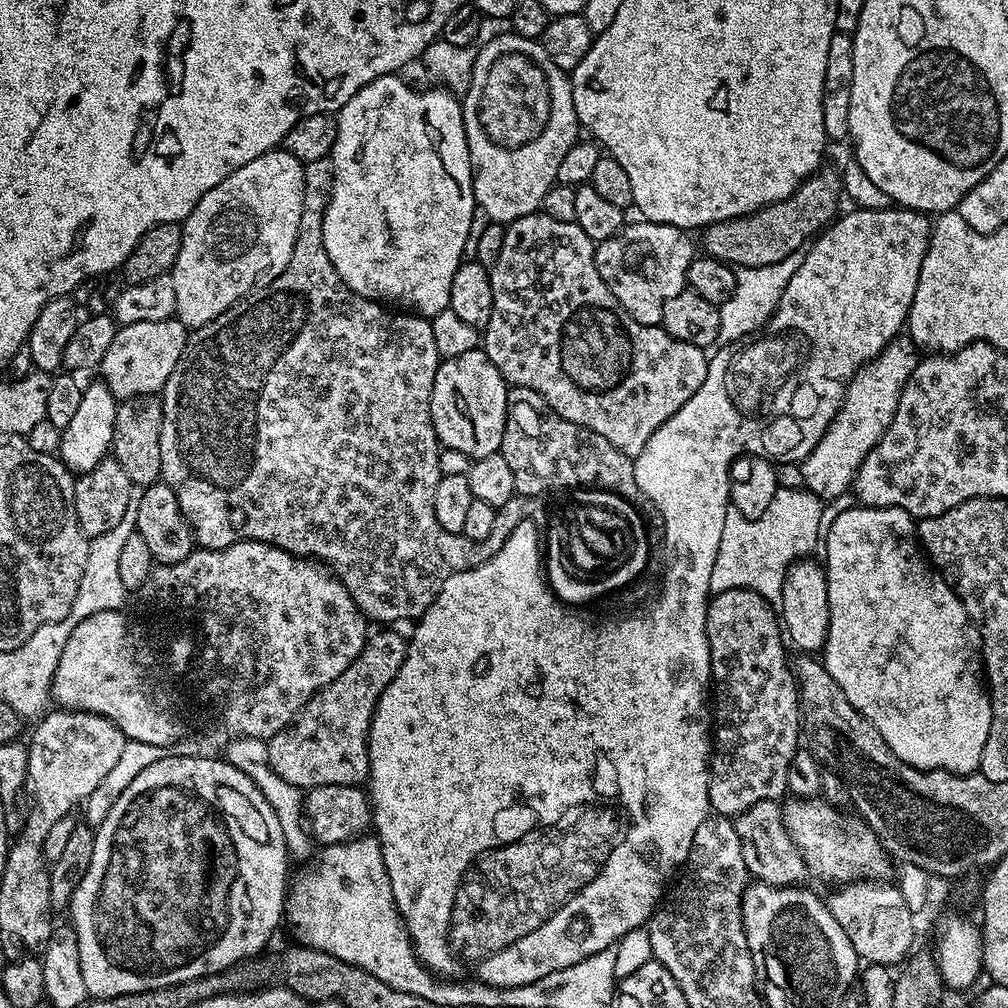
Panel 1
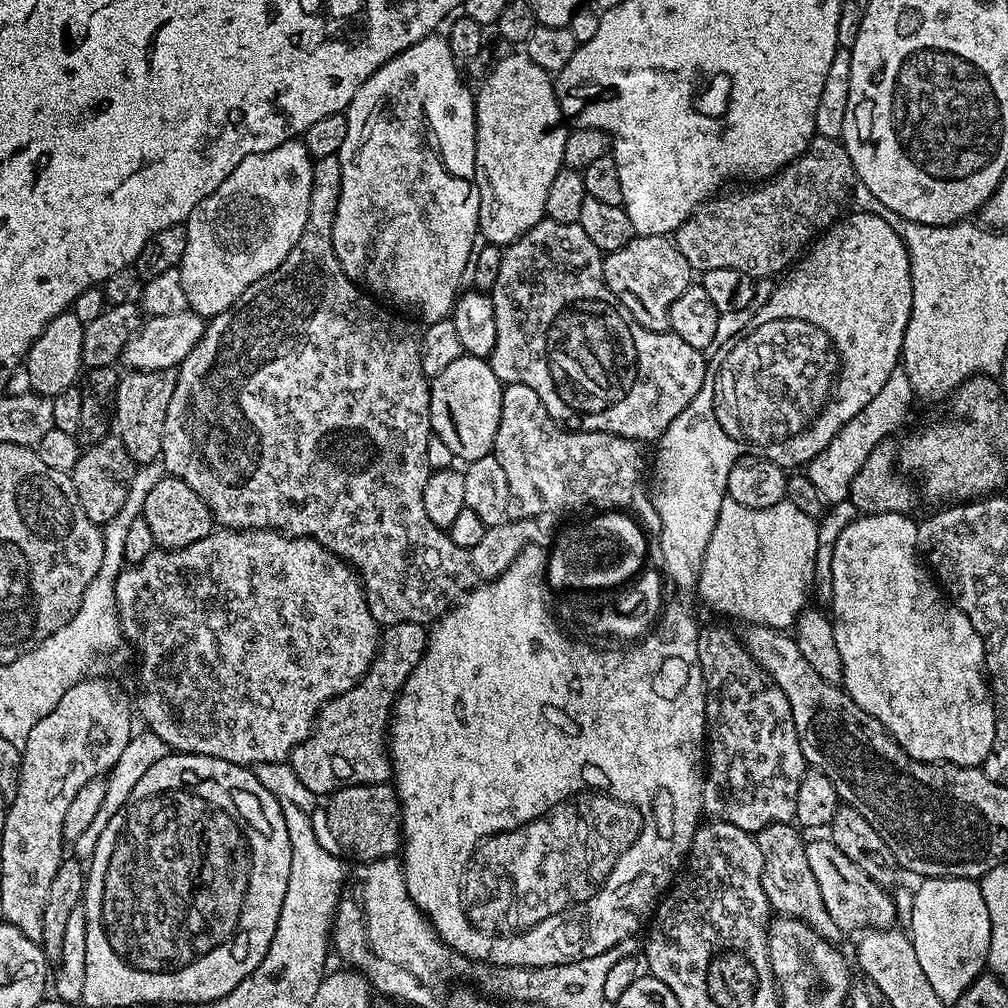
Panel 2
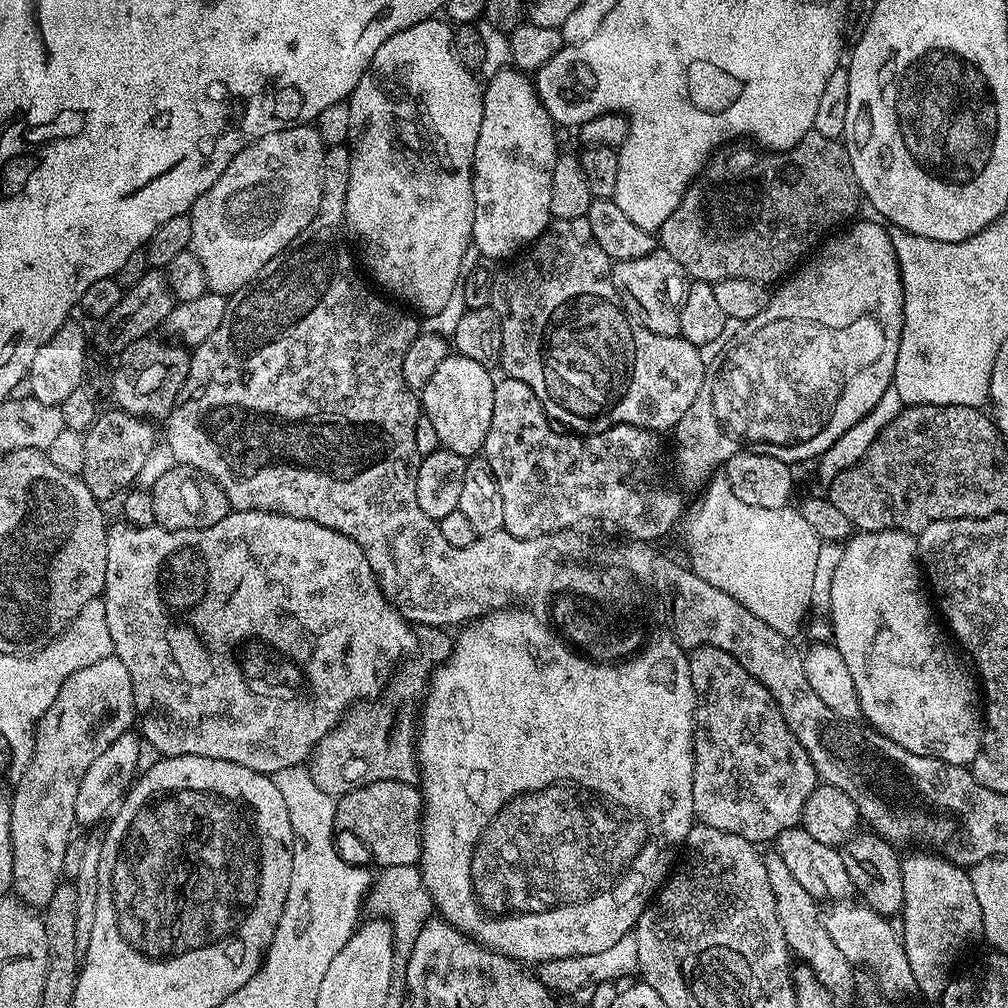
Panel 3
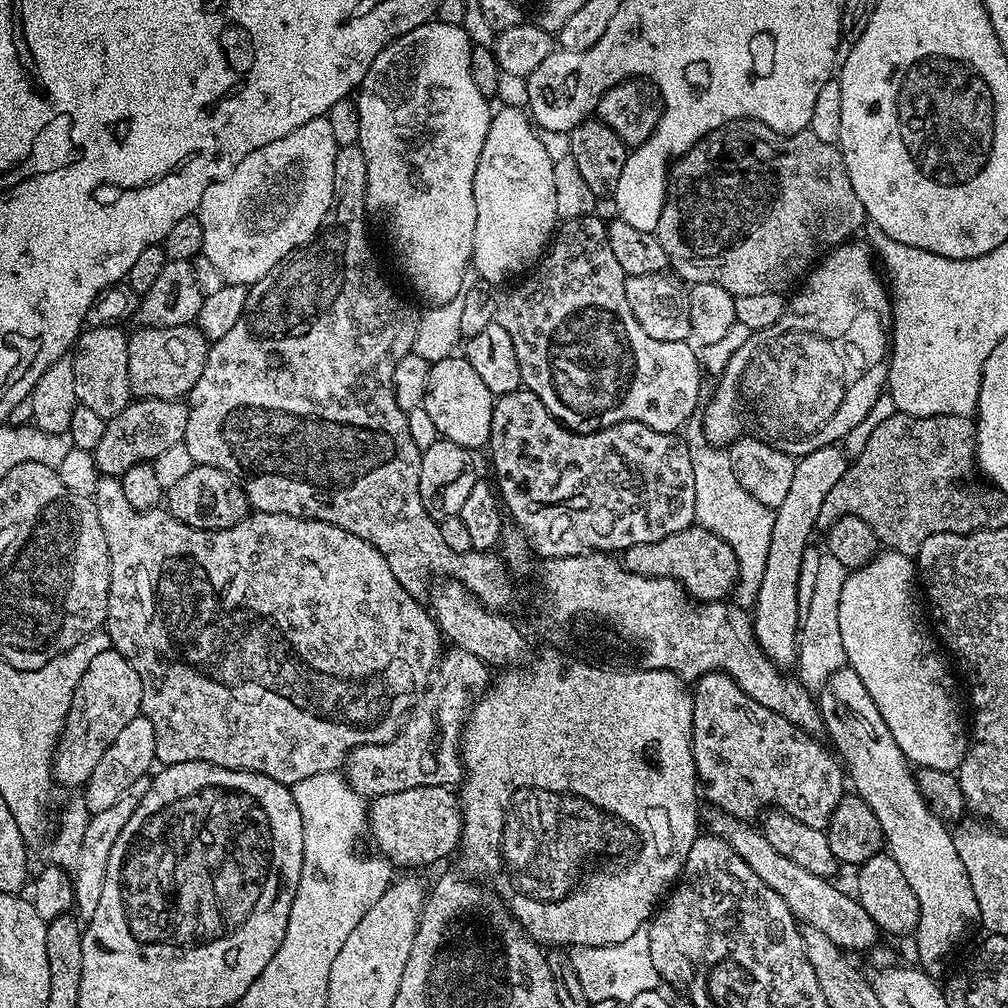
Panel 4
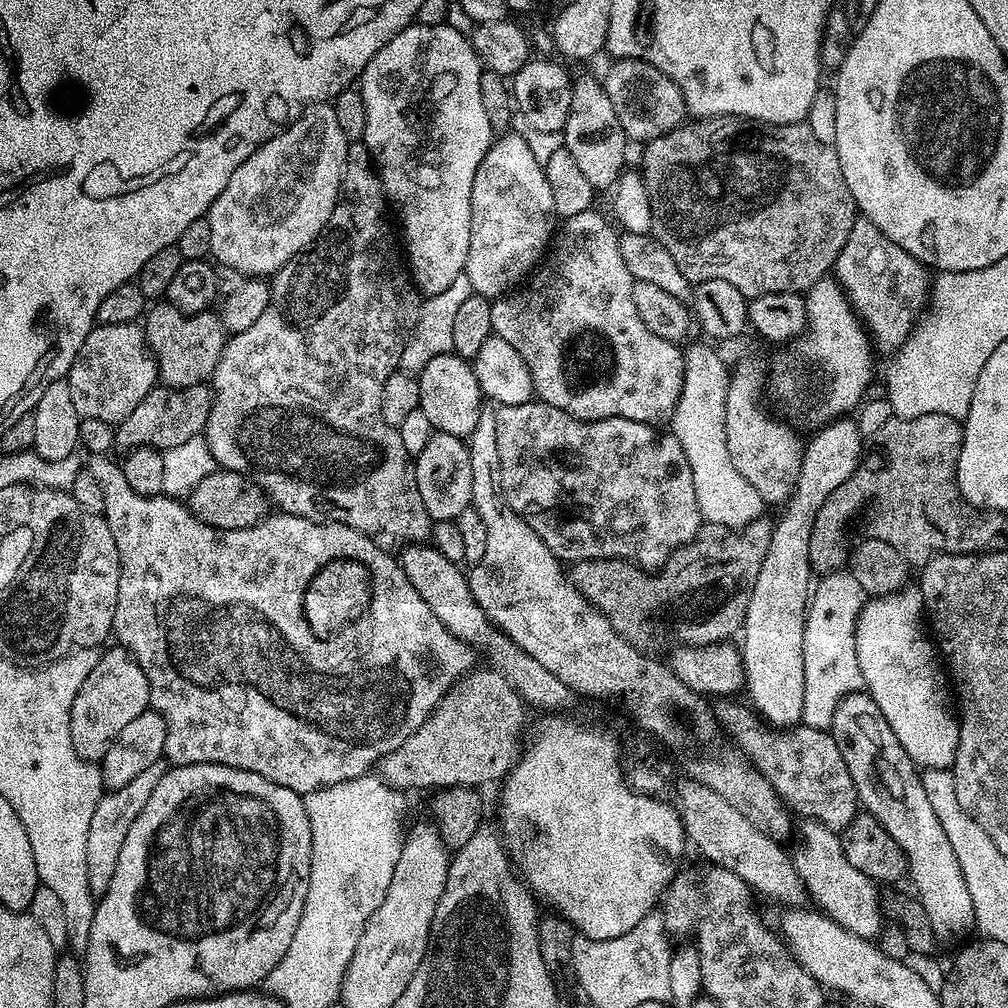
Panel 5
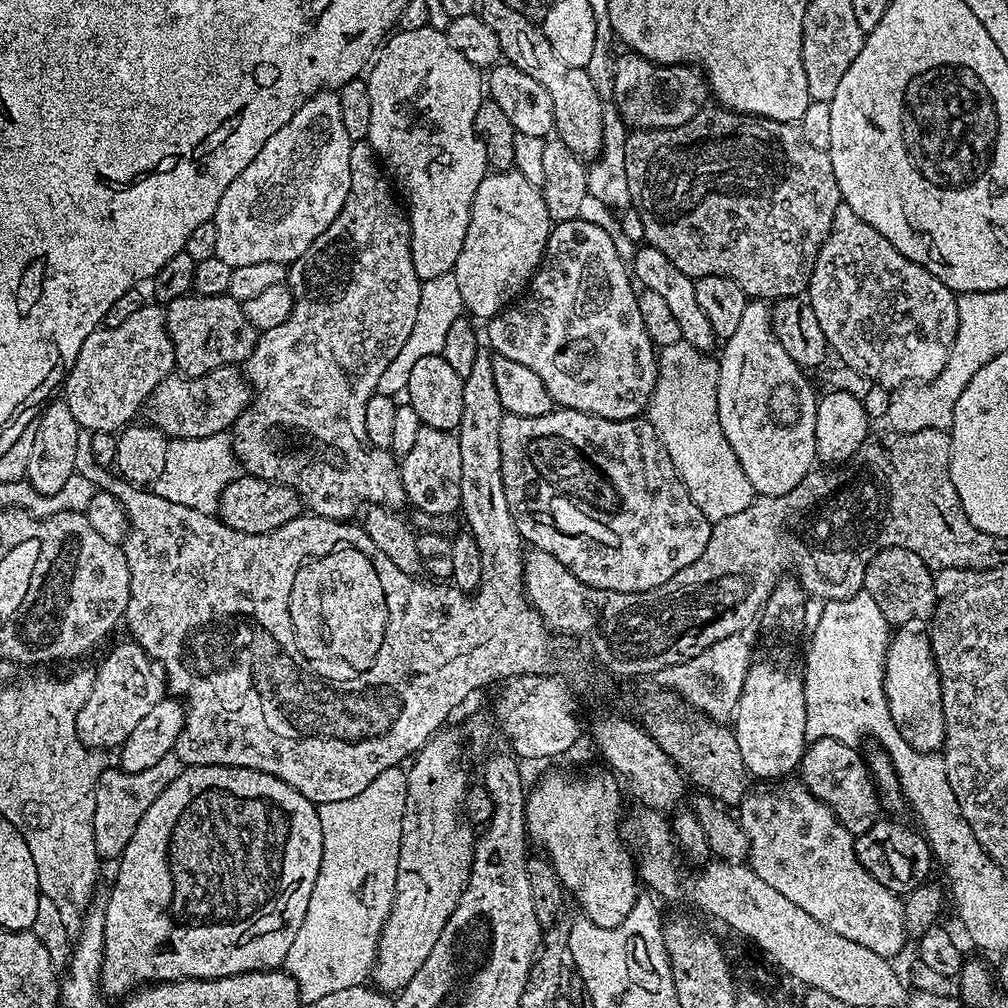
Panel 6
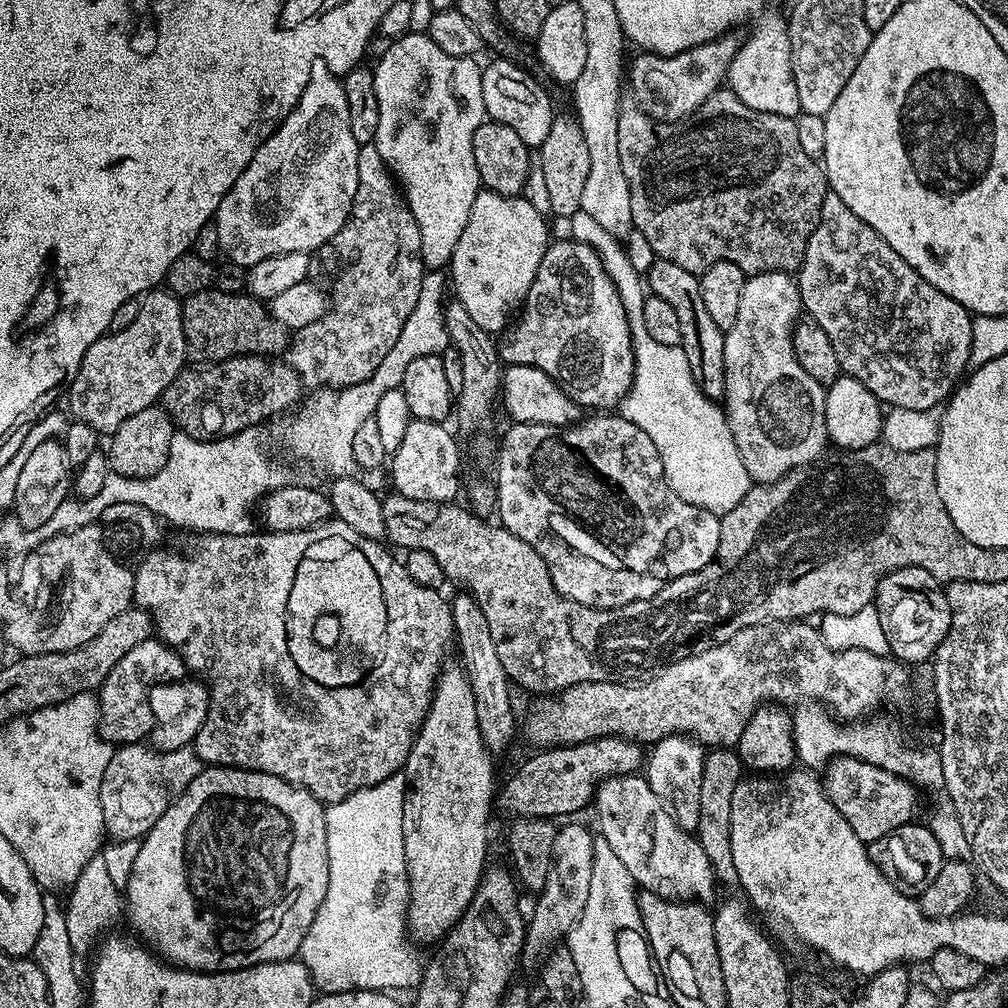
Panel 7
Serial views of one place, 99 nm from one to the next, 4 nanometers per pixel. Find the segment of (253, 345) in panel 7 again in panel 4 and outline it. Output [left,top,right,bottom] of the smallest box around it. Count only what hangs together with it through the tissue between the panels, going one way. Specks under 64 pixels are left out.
[129,324,210,400]

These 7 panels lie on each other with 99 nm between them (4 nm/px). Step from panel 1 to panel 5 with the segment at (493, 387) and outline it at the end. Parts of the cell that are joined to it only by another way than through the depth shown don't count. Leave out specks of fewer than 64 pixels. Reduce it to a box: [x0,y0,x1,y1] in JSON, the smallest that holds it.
[418,352,482,438]

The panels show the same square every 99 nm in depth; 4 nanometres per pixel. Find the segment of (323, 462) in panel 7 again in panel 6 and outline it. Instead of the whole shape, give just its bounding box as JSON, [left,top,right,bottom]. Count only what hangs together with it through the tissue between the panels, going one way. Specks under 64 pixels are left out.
[379,272,465,397]

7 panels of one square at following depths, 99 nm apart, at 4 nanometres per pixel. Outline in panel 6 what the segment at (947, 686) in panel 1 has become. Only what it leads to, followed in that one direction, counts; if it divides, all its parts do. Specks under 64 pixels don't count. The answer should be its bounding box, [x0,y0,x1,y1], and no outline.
[884,630,944,752]

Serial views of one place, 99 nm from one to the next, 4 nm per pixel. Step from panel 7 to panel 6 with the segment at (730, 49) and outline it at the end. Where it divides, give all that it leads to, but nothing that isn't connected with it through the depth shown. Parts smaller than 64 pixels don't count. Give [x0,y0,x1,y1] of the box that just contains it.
[611,51,710,130]

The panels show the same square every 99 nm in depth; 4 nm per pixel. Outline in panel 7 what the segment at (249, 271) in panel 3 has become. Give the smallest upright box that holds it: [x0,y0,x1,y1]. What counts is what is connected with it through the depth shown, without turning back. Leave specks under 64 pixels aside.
[214,60,360,270]

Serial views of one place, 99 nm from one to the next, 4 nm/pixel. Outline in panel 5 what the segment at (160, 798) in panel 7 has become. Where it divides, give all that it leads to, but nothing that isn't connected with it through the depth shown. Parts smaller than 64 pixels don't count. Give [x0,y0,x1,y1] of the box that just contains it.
[86,763,166,898]

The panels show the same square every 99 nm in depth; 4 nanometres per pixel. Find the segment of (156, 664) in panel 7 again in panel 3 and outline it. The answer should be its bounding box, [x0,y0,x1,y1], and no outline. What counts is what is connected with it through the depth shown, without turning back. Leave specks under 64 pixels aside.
[10,655,137,910]

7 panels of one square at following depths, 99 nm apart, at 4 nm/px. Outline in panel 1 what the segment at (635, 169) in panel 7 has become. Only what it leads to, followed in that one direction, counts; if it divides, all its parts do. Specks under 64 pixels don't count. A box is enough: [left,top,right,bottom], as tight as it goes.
[702,166,842,268]

